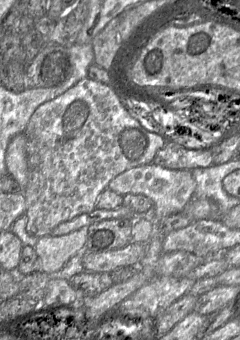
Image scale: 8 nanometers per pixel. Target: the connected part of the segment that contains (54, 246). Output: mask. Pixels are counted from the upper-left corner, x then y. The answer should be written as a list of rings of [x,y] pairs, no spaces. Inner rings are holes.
[[[88,227],[66,235],[46,235],[38,238],[35,251],[38,256],[38,269],[50,276],[56,275],[81,249],[87,241]]]

